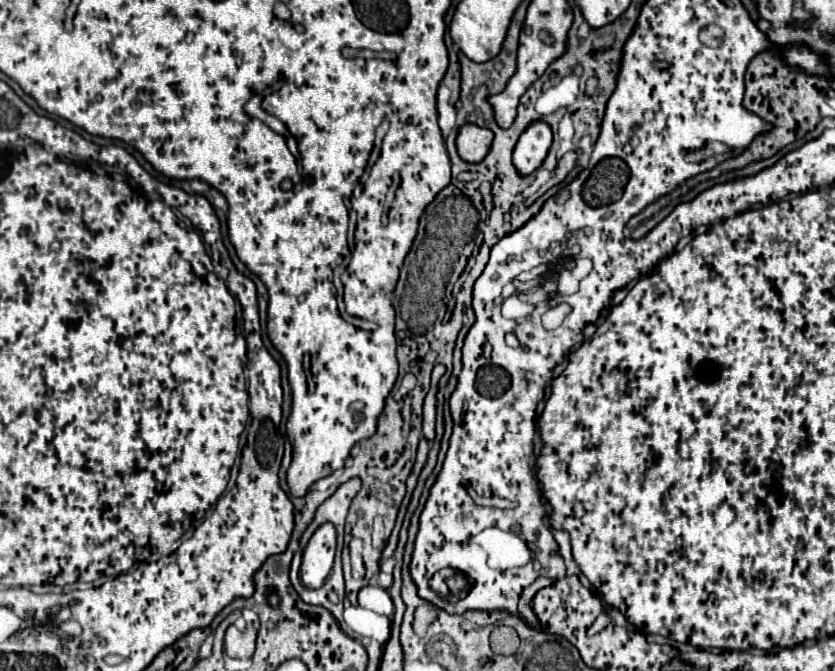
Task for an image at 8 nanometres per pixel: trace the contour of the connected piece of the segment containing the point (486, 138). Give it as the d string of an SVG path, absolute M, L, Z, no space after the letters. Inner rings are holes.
M464 124L456 136L456 148L462 160L478 162L486 156L494 134L488 128L480 128L476 124Z

